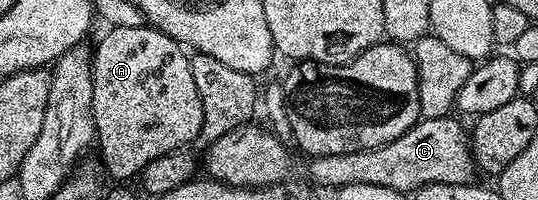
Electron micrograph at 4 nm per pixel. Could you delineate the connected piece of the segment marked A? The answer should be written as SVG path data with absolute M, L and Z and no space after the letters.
M124 26L110 28L92 52L92 118L96 152L102 155L101 167L114 182L126 182L129 176L137 177L148 162L156 162L177 148L193 145L200 134L202 107L192 78L192 66L187 49L153 26Z

